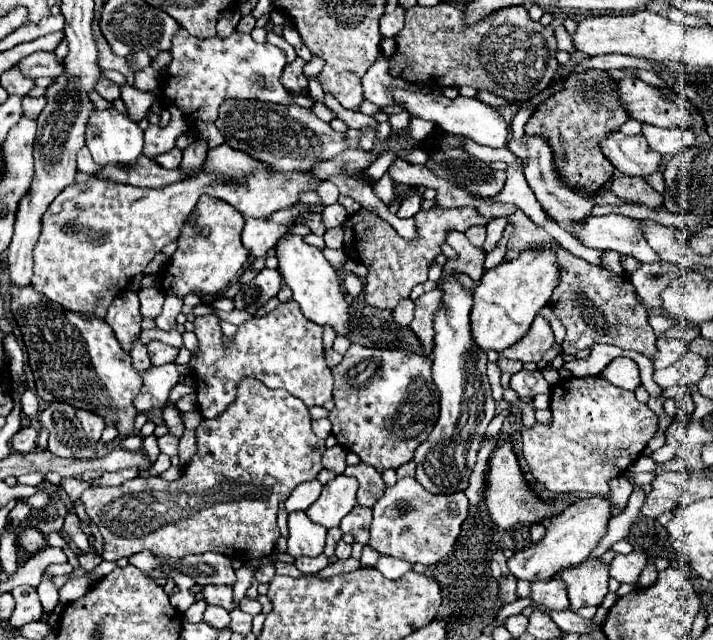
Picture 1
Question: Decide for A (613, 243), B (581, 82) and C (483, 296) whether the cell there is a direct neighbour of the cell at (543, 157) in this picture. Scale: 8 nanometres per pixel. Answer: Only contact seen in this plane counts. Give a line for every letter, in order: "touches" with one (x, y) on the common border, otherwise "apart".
A: touches (579, 225)
B: touches (555, 168)
C: apart

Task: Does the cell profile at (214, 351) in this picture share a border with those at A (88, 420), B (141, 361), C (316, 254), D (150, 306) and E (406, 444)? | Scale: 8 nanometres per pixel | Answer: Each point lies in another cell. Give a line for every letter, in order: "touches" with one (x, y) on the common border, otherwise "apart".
A: apart
B: apart
C: touches (305, 316)
D: apart
E: touches (333, 383)

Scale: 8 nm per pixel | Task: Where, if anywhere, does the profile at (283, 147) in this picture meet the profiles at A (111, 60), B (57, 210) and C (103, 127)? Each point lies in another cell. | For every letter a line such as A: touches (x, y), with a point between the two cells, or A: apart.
A: apart
B: touches (288, 170)
C: apart

